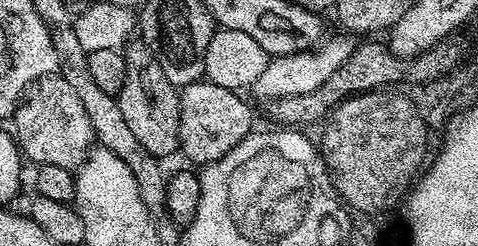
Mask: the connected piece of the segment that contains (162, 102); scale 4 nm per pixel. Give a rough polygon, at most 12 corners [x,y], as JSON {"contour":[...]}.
{"contour":[[141,42],[116,99],[148,154],[179,151],[180,92]]}

